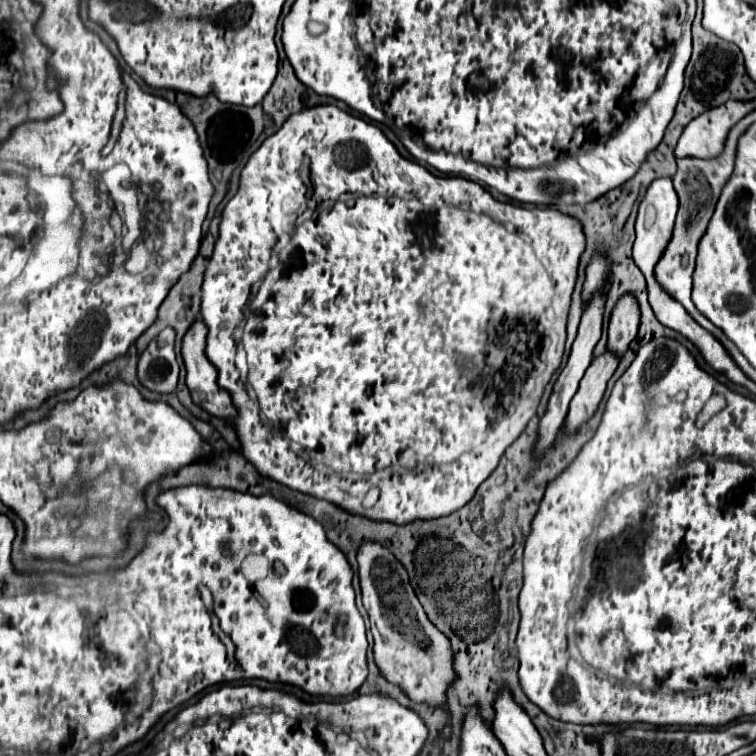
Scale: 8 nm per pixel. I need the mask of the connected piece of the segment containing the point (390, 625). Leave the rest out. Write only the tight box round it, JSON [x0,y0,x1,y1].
[357,543,455,707]

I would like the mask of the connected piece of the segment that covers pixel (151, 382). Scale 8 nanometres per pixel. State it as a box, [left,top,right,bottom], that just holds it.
[139,327,179,393]

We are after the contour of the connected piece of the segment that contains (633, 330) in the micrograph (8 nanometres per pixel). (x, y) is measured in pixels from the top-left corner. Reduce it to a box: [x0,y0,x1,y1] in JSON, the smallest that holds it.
[607,293,641,357]

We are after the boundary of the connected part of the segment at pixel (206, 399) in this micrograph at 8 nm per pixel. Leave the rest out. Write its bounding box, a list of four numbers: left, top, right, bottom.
[181,317,235,419]

